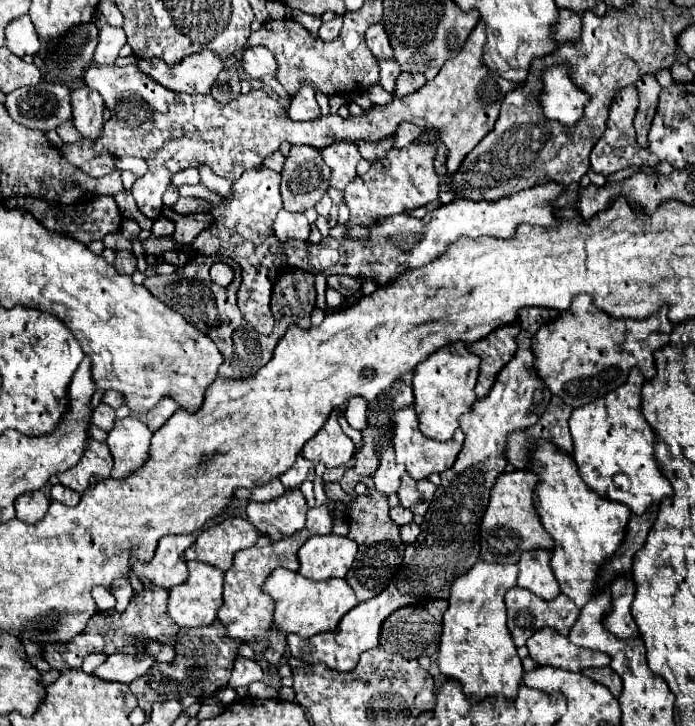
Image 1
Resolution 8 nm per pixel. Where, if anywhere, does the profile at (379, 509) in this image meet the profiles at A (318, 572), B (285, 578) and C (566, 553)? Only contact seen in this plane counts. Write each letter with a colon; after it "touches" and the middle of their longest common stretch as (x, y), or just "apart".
A: touches (355, 556)
B: touches (352, 589)
C: apart

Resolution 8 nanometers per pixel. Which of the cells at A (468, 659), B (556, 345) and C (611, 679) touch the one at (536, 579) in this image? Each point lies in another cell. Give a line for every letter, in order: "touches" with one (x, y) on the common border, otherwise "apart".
A: touches (517, 574)
B: apart
C: apart

